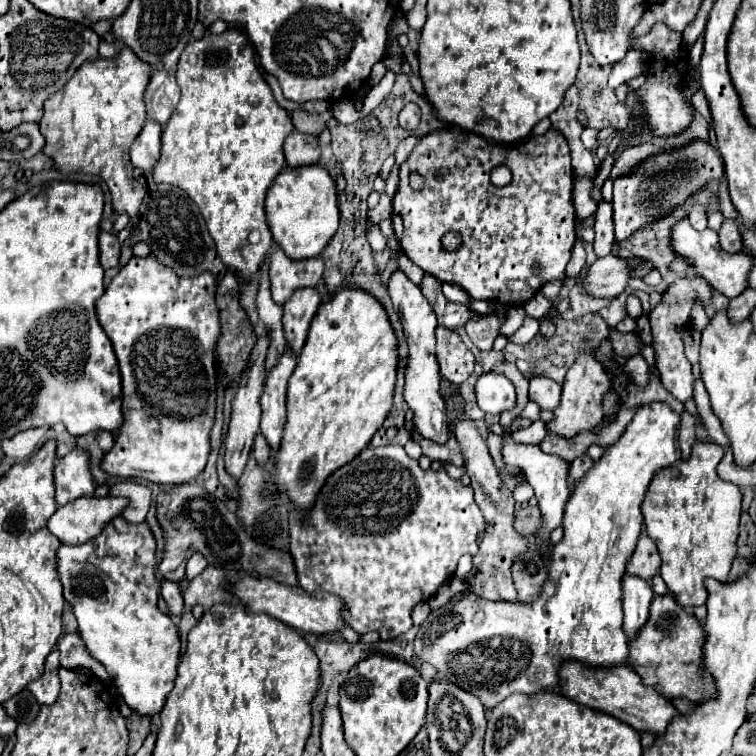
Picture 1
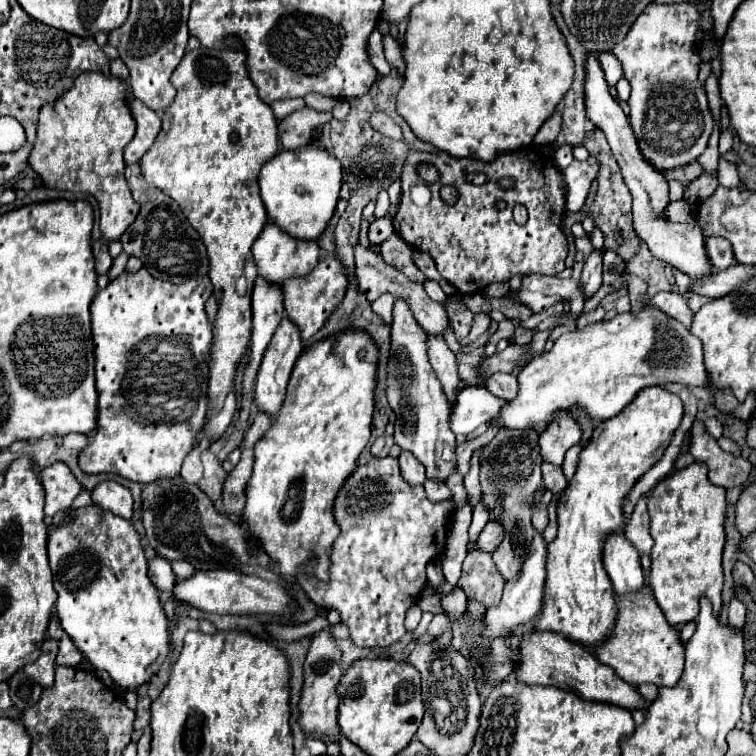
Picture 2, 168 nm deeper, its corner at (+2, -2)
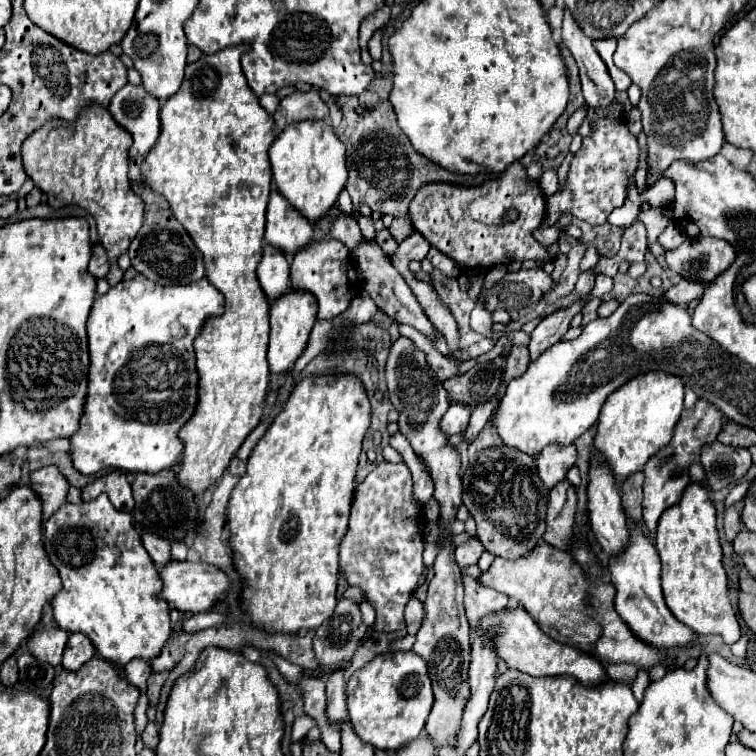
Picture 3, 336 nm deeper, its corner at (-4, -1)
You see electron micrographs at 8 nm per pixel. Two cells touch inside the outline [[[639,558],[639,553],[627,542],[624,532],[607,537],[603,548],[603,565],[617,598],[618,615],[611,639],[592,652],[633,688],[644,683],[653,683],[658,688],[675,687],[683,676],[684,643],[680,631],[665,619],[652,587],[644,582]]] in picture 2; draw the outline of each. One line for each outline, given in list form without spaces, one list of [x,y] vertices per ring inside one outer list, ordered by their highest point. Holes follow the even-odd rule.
[[[624,532],[607,537],[603,548],[603,565],[617,599],[640,593],[647,586],[639,558],[639,553],[627,542]]]
[[[647,585],[640,593],[618,598],[617,603],[617,622],[611,639],[592,652],[633,688],[644,683],[653,683],[658,688],[675,687],[683,676],[684,643],[681,641],[680,631],[665,619],[656,603],[652,587]]]

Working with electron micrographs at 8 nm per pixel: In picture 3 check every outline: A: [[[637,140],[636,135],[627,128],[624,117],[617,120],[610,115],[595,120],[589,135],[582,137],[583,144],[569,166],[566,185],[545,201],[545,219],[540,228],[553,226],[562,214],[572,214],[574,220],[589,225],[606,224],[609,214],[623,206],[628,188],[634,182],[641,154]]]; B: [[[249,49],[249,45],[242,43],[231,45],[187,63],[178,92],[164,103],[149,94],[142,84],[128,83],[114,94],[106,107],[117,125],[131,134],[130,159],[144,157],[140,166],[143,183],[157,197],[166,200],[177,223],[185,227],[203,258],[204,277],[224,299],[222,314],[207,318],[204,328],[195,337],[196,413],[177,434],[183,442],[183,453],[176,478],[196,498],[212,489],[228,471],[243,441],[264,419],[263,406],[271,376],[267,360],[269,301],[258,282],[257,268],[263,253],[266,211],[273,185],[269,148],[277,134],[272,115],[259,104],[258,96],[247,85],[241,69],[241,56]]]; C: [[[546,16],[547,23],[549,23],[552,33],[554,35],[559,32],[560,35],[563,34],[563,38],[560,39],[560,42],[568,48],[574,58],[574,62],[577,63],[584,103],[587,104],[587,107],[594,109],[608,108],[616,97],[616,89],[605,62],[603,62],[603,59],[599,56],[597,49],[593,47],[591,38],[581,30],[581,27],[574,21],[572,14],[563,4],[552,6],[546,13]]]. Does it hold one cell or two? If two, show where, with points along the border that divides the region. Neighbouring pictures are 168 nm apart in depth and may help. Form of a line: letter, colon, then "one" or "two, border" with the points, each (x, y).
A: one
B: two, border (162, 103), (158, 111), (158, 137), (145, 157)
C: two, border (561, 4), (562, 18), (560, 32)

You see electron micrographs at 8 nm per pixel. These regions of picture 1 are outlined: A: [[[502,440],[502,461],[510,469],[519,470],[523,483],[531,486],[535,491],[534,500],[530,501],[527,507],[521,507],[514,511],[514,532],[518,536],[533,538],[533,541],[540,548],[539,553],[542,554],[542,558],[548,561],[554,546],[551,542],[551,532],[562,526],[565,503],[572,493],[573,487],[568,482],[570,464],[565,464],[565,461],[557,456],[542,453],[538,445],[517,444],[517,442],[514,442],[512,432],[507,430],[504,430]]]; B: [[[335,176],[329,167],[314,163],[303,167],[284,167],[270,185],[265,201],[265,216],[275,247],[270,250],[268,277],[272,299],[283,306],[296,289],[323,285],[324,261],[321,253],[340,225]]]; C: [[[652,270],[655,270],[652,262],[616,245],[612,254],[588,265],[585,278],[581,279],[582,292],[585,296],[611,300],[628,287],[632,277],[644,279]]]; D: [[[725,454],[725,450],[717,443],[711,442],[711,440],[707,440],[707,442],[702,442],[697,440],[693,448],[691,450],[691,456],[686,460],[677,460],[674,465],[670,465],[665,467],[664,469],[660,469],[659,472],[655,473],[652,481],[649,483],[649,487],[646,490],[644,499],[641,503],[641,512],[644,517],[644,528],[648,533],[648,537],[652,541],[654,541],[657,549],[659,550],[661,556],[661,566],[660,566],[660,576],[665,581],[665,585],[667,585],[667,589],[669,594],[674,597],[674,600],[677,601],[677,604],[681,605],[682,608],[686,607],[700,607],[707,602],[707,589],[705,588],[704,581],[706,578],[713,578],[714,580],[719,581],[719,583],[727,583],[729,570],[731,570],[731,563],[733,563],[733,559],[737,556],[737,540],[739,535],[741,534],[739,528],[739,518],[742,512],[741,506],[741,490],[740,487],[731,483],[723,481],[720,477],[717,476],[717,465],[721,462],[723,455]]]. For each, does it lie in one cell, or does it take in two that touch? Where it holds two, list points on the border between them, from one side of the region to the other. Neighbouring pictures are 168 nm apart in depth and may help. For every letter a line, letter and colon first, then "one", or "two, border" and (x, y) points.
A: two, border (534, 499), (541, 522), (533, 533), (533, 537)
B: two, border (275, 247), (277, 246), (293, 259), (305, 259), (317, 254), (320, 255)
C: two, border (612, 253), (626, 263), (632, 276)
D: one

